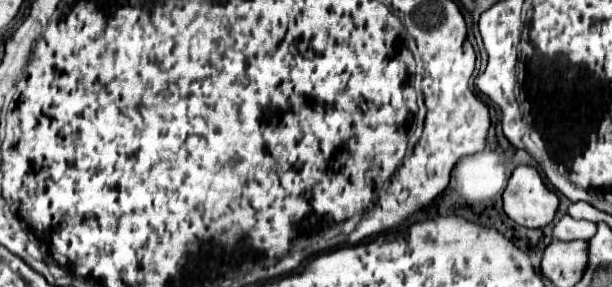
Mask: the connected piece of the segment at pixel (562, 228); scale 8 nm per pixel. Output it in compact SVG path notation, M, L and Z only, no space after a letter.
M564 216L562 220L558 220L554 224L554 238L556 240L588 240L592 238L592 234L596 234L596 224L586 222L586 220L574 220L570 216Z

